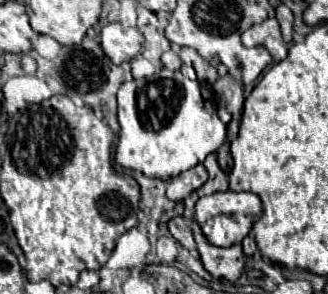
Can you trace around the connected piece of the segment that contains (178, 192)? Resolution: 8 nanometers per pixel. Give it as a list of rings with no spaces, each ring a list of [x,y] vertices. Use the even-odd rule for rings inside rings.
[[[196,165],[186,173],[180,173],[178,177],[168,181],[168,193],[166,197],[172,201],[182,201],[186,199],[192,191],[200,189],[208,179],[208,173],[204,169],[204,165]]]

